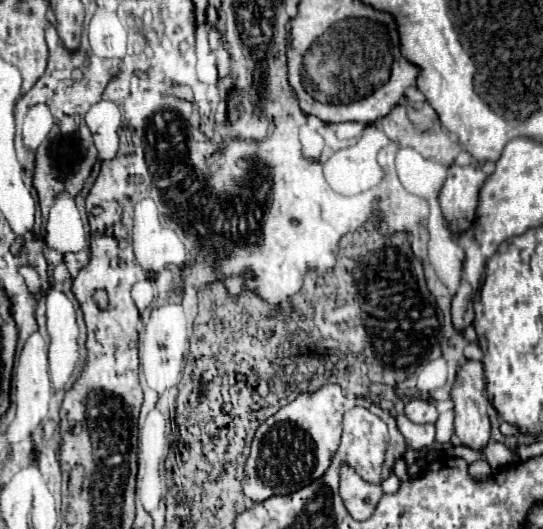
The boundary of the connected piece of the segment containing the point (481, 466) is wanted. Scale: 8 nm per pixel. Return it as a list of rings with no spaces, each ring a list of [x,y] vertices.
[[[478,460],[478,462],[470,464],[470,472],[472,472],[472,476],[476,476],[478,480],[482,480],[484,476],[490,476],[490,474],[492,474],[492,472],[490,472],[490,464],[488,464],[486,460]]]

